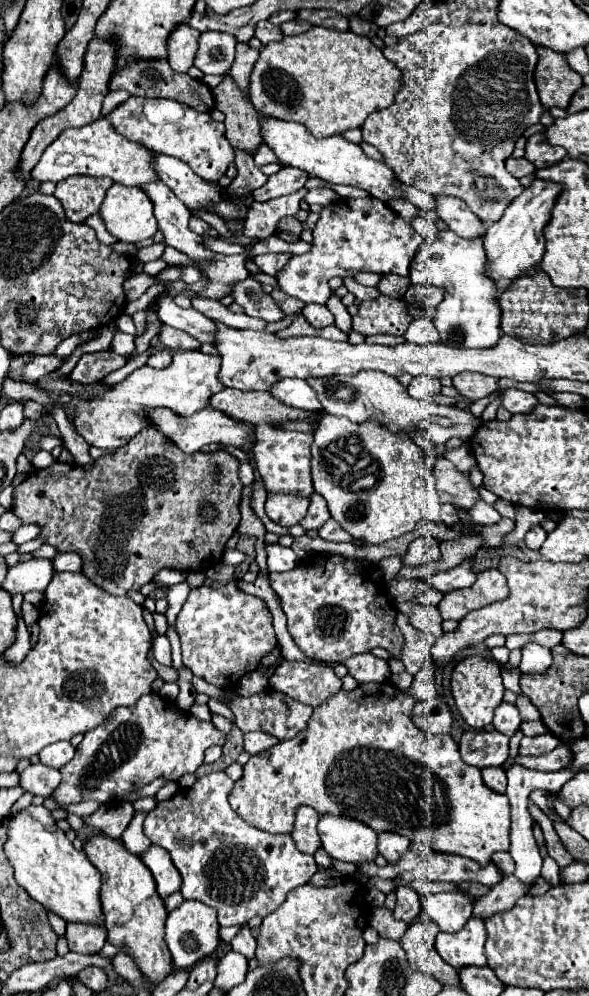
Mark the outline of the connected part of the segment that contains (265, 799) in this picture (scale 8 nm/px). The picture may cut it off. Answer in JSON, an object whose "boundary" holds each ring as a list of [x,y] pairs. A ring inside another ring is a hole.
{"boundary":[[[388,681],[384,683],[368,683],[368,685],[358,685],[354,691],[346,693],[340,691],[338,695],[334,695],[332,699],[328,699],[326,703],[322,703],[320,707],[314,709],[308,727],[304,731],[300,731],[300,735],[296,735],[292,741],[280,741],[274,747],[252,755],[248,759],[248,763],[244,765],[244,775],[240,781],[234,783],[232,793],[228,795],[232,809],[252,827],[268,831],[268,833],[290,833],[294,827],[294,815],[296,809],[300,805],[308,805],[314,807],[320,815],[330,813],[330,815],[346,815],[350,819],[356,819],[368,827],[372,827],[376,833],[398,833],[406,839],[410,839],[410,849],[416,853],[426,853],[426,849],[430,851],[440,851],[440,853],[454,853],[454,855],[462,855],[468,857],[480,865],[488,863],[492,853],[496,851],[508,851],[508,827],[510,827],[510,805],[508,805],[508,797],[494,793],[492,789],[488,789],[482,783],[482,775],[480,771],[476,771],[476,767],[468,767],[458,753],[458,743],[450,737],[450,735],[428,735],[426,731],[420,731],[420,727],[416,727],[410,719],[410,711],[414,707],[414,699],[406,697],[404,691],[392,687]]]}

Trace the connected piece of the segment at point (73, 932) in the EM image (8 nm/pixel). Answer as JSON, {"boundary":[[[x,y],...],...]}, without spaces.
{"boundary":[[[70,923],[66,929],[66,941],[70,951],[74,953],[100,953],[106,943],[106,931],[100,927],[84,925],[84,923]]]}

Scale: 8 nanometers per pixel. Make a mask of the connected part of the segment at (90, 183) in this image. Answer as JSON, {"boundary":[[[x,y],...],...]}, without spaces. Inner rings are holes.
{"boundary":[[[68,177],[56,183],[54,197],[62,203],[66,217],[72,223],[84,223],[90,215],[100,211],[104,195],[114,181],[108,177]]]}

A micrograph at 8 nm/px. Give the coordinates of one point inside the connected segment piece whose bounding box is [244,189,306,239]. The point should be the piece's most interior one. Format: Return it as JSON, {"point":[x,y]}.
{"point":[261,222]}

